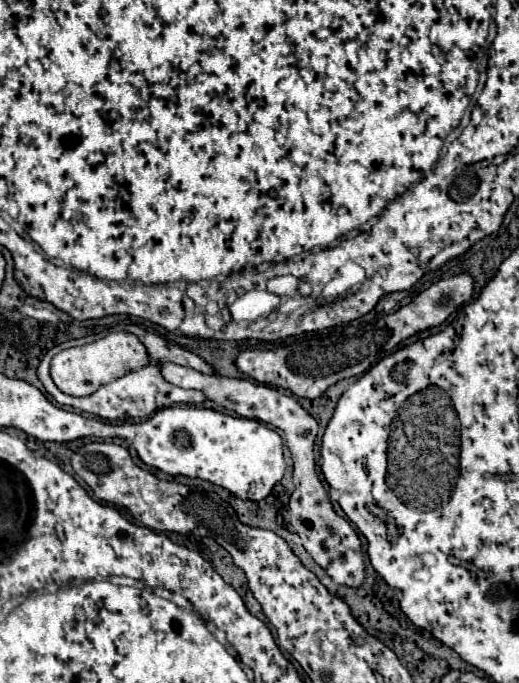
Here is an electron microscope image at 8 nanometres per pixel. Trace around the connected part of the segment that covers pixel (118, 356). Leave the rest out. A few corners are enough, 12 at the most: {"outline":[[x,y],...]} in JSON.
{"outline":[[113,332],[51,360],[61,392],[89,396],[149,364],[131,332]]}

